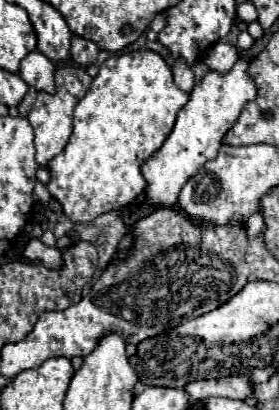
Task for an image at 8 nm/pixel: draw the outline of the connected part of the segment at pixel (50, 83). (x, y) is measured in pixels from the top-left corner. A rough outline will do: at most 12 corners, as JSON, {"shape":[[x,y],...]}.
{"shape":[[39,51],[21,61],[21,79],[55,93],[55,65]]}

